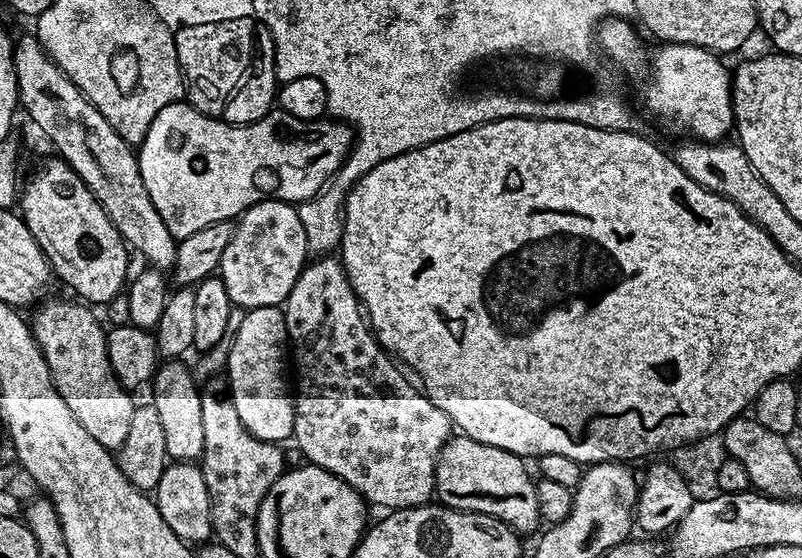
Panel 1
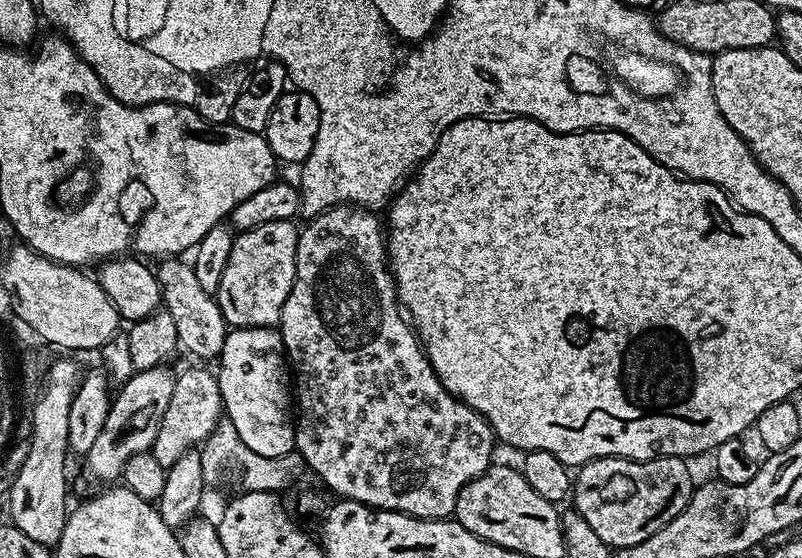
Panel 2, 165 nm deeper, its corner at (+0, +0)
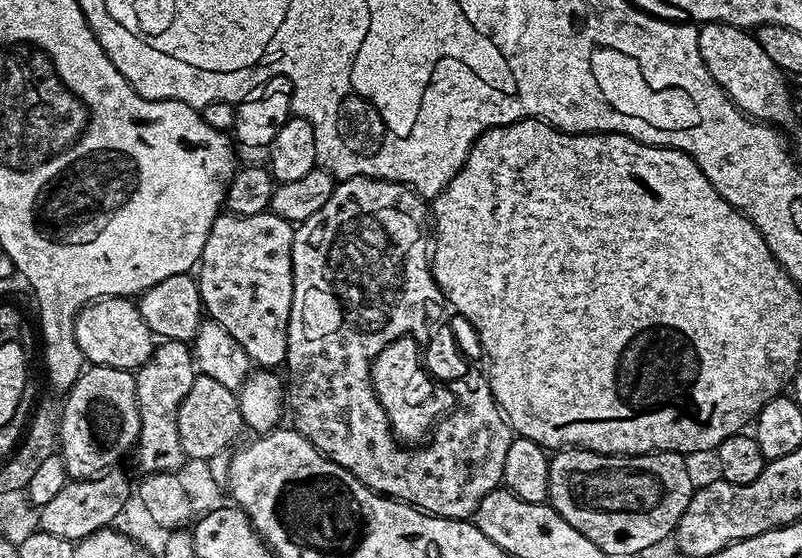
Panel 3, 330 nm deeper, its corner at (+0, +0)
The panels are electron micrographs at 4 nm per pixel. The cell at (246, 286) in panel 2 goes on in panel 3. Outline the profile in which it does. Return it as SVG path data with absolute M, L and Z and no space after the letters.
M270 210L253 216L221 214L212 224L206 246L200 255L198 283L204 311L218 321L237 340L253 365L276 370L288 359L288 319L292 305L292 233L293 225Z

